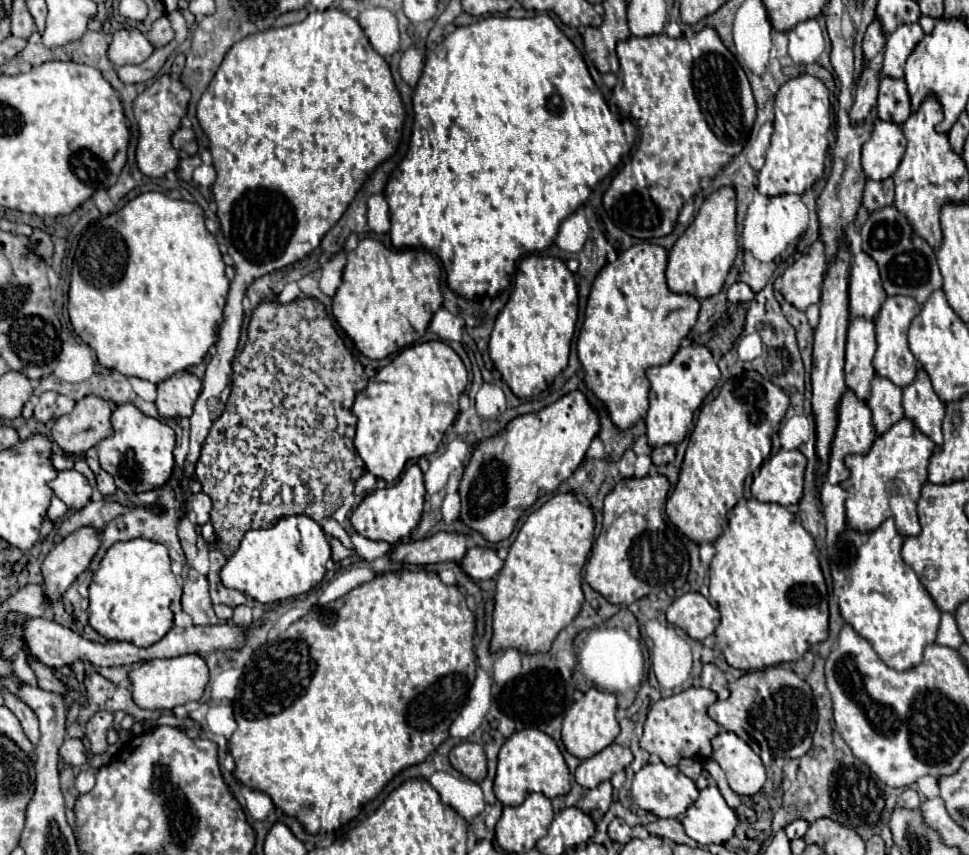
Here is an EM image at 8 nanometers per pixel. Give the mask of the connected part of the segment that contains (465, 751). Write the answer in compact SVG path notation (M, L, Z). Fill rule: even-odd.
M459 743L449 753L451 765L471 781L481 783L487 775L487 759L485 751L479 743Z

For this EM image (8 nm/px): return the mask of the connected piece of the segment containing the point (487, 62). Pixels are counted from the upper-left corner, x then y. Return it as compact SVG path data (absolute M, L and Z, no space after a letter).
M537 15L537 17L525 17L525 19L513 19L513 17L487 17L487 19L481 19L481 21L473 23L473 25L457 27L453 33L449 33L449 35L435 47L433 53L427 55L427 61L425 61L425 67L423 67L423 75L421 75L421 79L419 79L419 83L417 83L417 87L415 87L415 93L413 93L413 111L415 111L415 121L413 121L413 135L411 135L411 141L409 141L409 151L407 151L407 155L403 157L403 161L397 165L399 171L393 171L393 173L391 173L391 179L389 179L389 183L385 185L385 191L383 191L383 195L385 195L387 203L389 203L389 213L391 213L391 231L389 231L389 233L391 233L391 241L393 241L393 245L395 245L397 249L401 249L401 247L423 247L423 249L431 251L433 255L437 255L437 257L441 259L443 267L447 269L447 283L449 283L449 287L451 287L455 293L459 293L461 297L465 297L465 299L475 299L475 297L483 297L483 295L495 297L497 293L501 293L507 285L510 285L511 273L515 271L517 261L519 261L521 257L525 257L527 253L547 249L547 247L555 241L555 237L557 237L557 227L561 225L561 221L563 221L565 217L569 217L573 211L577 211L577 209L581 207L581 203L589 197L591 189L593 189L605 175L611 173L613 165L618 165L621 159L630 153L636 138L636 129L634 130L634 126L632 124L626 124L626 127L622 127L622 123L612 114L607 103L605 103L605 99L603 99L603 95L601 95L601 91L597 91L597 85L593 83L593 79L591 79L591 75L589 75L589 69L587 69L587 65L583 57L581 57L581 53L579 53L577 47L565 37L565 33L555 25L555 21L553 21L549 15Z

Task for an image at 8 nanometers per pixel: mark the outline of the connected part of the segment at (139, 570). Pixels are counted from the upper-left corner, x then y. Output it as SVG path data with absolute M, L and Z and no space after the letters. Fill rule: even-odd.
M149 539L119 541L107 549L89 585L89 625L105 639L149 647L173 627L171 603L177 589L165 545Z

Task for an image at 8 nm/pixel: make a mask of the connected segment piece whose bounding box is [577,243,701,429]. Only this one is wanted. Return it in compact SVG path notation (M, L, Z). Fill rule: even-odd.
M637 243L623 251L617 261L608 263L599 271L593 281L585 321L579 333L577 351L579 361L585 371L587 387L607 405L613 423L619 429L629 429L647 413L647 395L649 395L649 381L645 377L647 367L665 365L677 353L681 339L691 331L693 323L697 321L697 311L701 301L693 295L677 295L671 293L665 279L667 267L667 249L653 243Z

